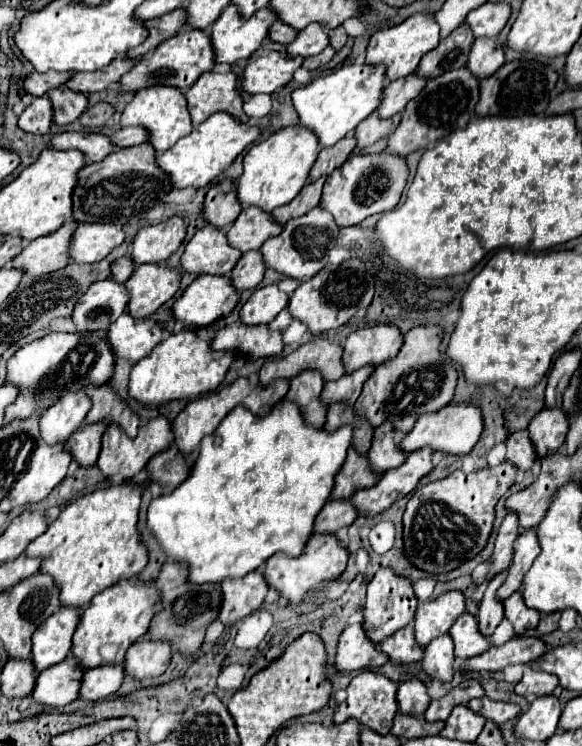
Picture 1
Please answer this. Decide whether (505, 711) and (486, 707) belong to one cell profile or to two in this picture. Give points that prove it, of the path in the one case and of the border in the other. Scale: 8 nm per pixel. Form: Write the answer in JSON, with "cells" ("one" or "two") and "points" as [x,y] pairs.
{"cells":"one","points":[[504,717]]}

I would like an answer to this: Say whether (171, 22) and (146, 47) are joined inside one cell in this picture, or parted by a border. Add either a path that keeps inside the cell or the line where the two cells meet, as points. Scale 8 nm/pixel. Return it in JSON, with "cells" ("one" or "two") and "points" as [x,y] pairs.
{"cells":"one","points":[[163,35]]}

